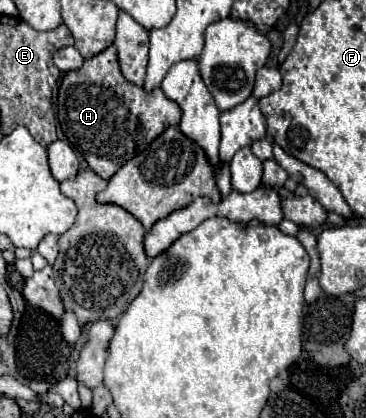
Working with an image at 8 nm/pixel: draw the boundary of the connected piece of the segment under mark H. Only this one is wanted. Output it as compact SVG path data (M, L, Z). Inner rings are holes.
M110 45L102 53L90 57L84 61L84 65L76 71L68 71L60 83L58 91L58 101L56 101L56 113L60 127L64 135L68 137L70 145L82 153L86 163L90 165L92 171L96 171L100 177L110 179L126 161L130 161L138 151L146 149L152 139L156 139L166 127L178 125L182 117L182 109L164 97L160 89L146 91L144 87L132 85L130 81L124 79L120 67L118 67L118 57L116 57L116 47Z

